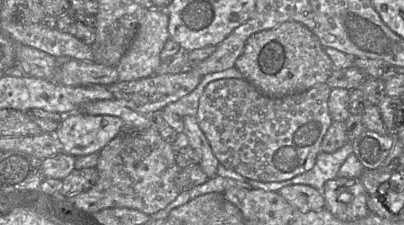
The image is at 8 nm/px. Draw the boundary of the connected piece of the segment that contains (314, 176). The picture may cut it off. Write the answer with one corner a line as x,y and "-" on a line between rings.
347,141
341,148
334,152
320,152
314,166
289,180
278,182
259,182
251,180
254,189
278,192
282,187
293,184
304,184
322,191
325,182
338,177
338,170
346,158
353,153
351,141

